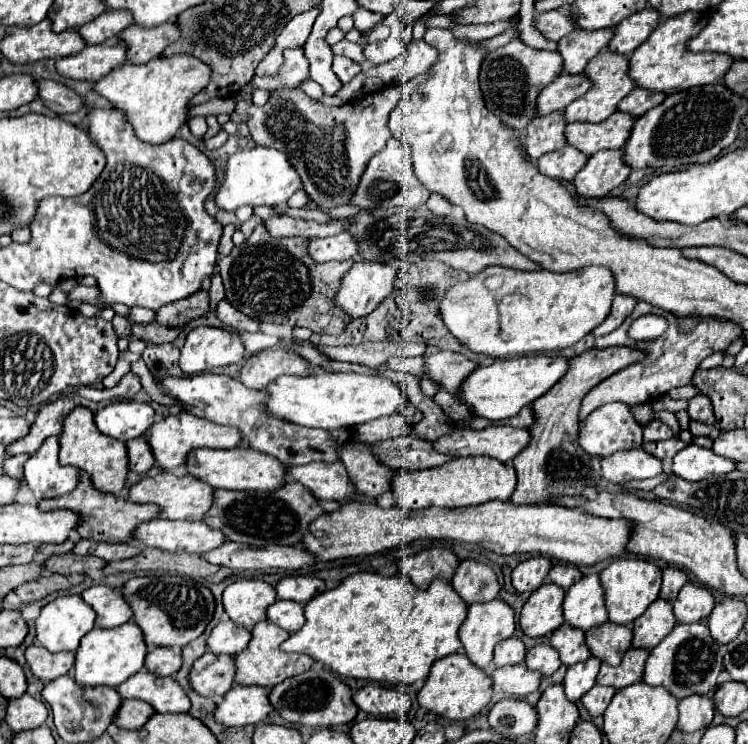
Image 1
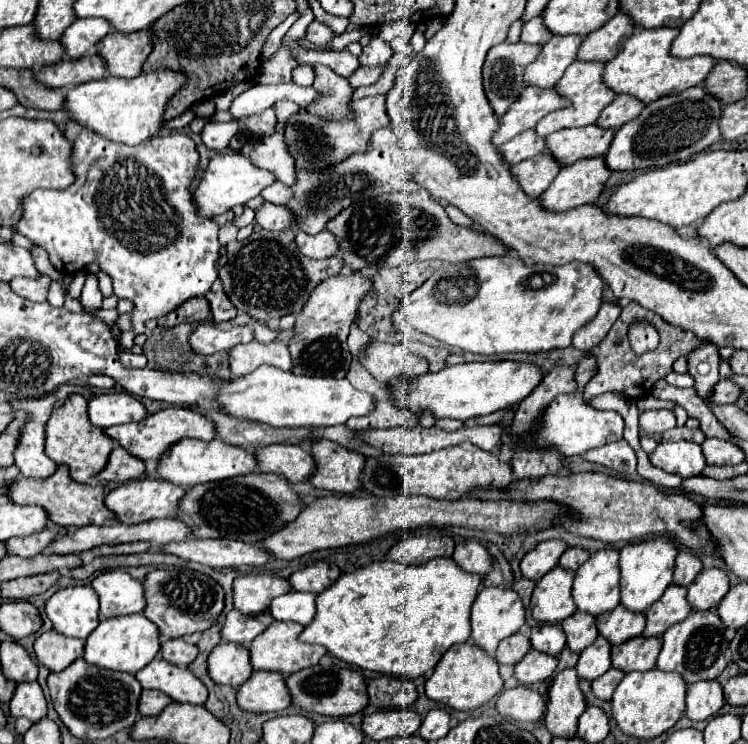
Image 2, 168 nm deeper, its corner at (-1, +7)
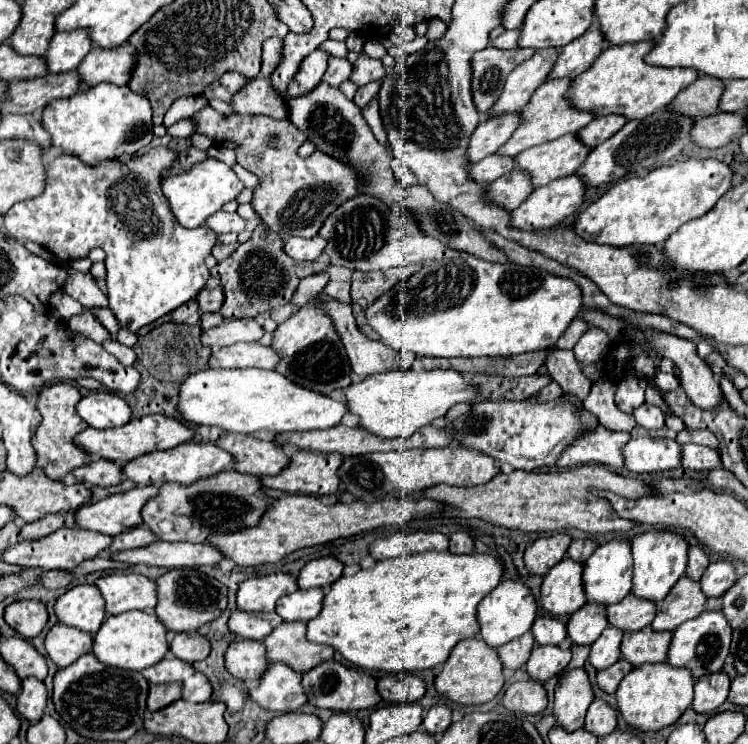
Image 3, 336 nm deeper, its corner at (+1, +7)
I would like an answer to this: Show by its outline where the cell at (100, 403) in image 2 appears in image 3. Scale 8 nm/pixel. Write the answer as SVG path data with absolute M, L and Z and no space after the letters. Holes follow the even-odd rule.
M100 390L84 396L78 406L78 416L92 428L116 428L124 426L132 418L132 410L118 394Z

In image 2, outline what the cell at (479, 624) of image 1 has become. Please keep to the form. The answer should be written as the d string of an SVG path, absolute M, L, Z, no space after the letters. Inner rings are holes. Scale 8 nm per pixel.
M484 588L472 606L472 642L488 654L494 654L500 640L516 634L524 622L526 610L522 598L512 588Z

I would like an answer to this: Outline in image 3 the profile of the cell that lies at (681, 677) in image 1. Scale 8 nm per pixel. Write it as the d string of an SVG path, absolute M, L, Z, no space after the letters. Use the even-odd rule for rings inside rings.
M702 612L700 616L680 624L674 632L672 632L672 642L670 642L670 650L668 650L668 658L666 662L670 666L680 666L692 672L692 678L698 680L706 674L714 674L720 672L724 666L724 660L730 652L730 640L732 640L732 630L724 618L722 612Z

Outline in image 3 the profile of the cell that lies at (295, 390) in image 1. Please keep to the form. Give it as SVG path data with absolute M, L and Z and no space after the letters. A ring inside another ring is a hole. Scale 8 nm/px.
M202 370L184 380L180 386L182 418L204 426L222 426L228 432L254 434L260 430L282 434L294 430L324 430L340 424L348 412L346 402L338 402L328 394L302 388L276 370Z

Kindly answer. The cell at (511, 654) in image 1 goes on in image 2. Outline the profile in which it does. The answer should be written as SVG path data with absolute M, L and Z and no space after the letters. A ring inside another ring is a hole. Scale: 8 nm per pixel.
M516 632L510 638L504 638L496 650L498 664L518 664L530 650L530 638Z

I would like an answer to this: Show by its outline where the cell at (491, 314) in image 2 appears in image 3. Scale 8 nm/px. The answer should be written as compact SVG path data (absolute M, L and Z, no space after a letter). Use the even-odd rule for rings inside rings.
M464 254L460 258L452 258L452 260L440 260L440 262L428 262L422 266L420 272L416 272L412 278L408 278L406 282L398 282L394 288L390 288L384 296L380 296L366 312L368 324L380 334L380 340L394 348L394 350L410 350L416 356L516 356L516 354L524 354L524 352L534 352L534 350L546 350L550 346L554 346L558 342L558 338L566 332L566 328L570 326L570 322L578 316L578 312L582 310L582 290L580 286L572 280L572 278L564 278L564 276L556 276L550 274L546 270L540 268L532 268L532 266L518 266L518 264L498 264L498 262L486 262L480 260L476 256Z

